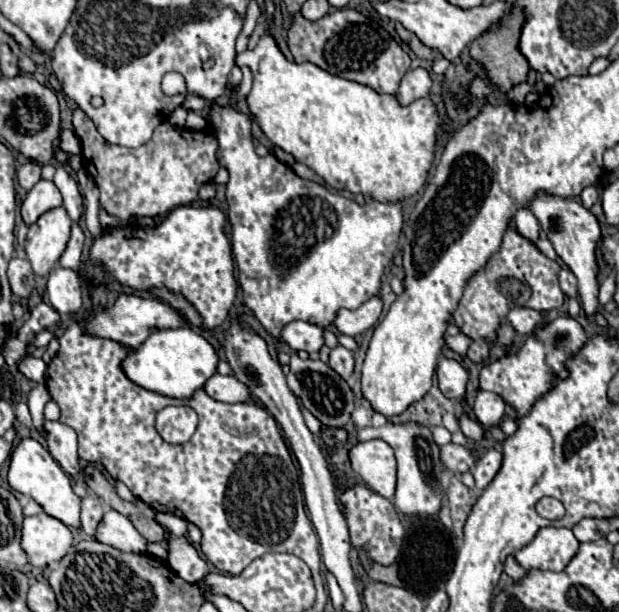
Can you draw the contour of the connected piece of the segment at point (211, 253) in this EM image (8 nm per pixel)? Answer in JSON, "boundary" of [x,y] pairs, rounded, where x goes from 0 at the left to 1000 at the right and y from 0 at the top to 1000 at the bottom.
{"boundary":[[[288,337],[258,366],[252,366],[252,373],[226,376],[226,373],[204,369],[204,373],[171,376],[162,389],[152,389],[145,425],[168,431],[184,454],[191,454],[197,464],[207,464],[210,471],[239,474],[242,467],[255,467],[255,471],[268,467],[278,477],[297,480],[300,490],[307,490],[317,500],[317,507],[326,513],[330,536],[346,539],[365,523],[368,507],[381,490],[381,471],[384,471],[378,454],[375,402],[362,382],[362,363],[365,363],[362,346],[346,337],[333,337],[333,340]]]}

